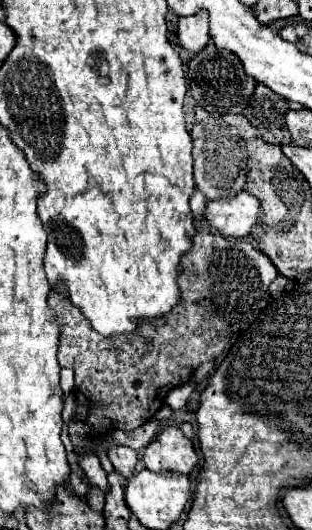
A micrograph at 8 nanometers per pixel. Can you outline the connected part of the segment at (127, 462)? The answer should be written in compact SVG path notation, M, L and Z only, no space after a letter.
M111 447L107 451L107 455L109 455L109 459L111 459L111 463L113 463L113 467L119 475L123 475L125 479L129 479L133 475L135 465L137 465L137 453L133 449L129 449L129 447Z

